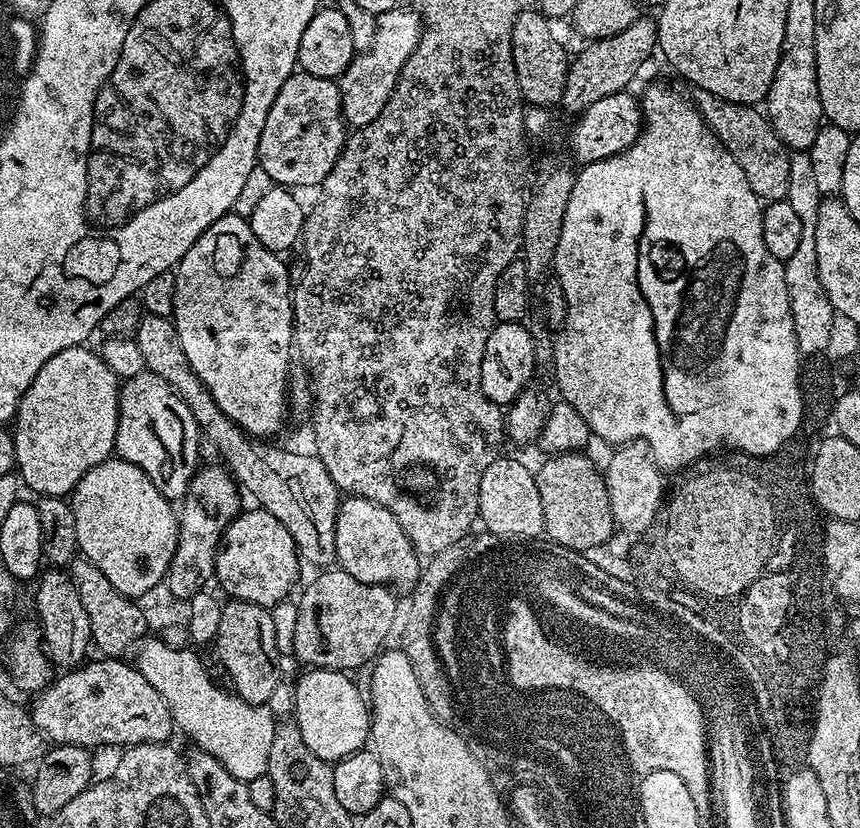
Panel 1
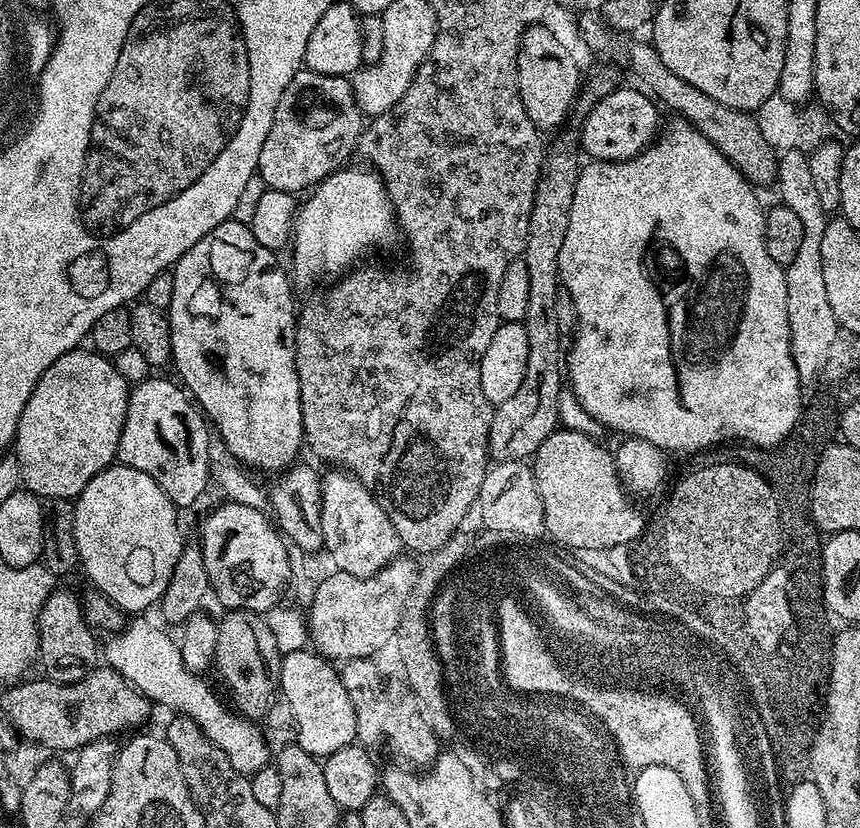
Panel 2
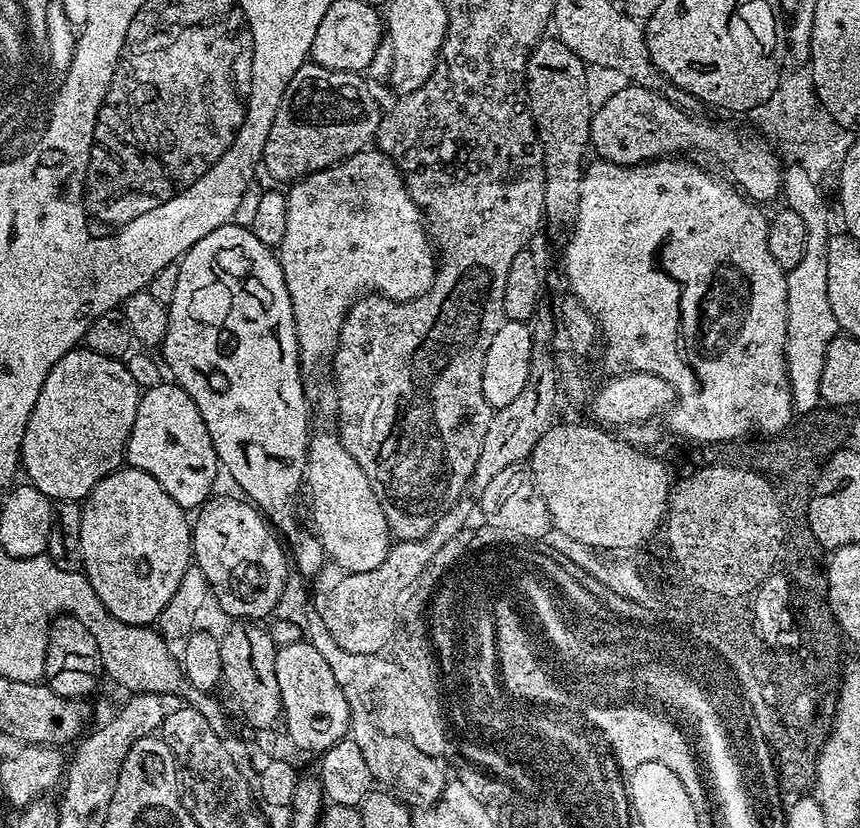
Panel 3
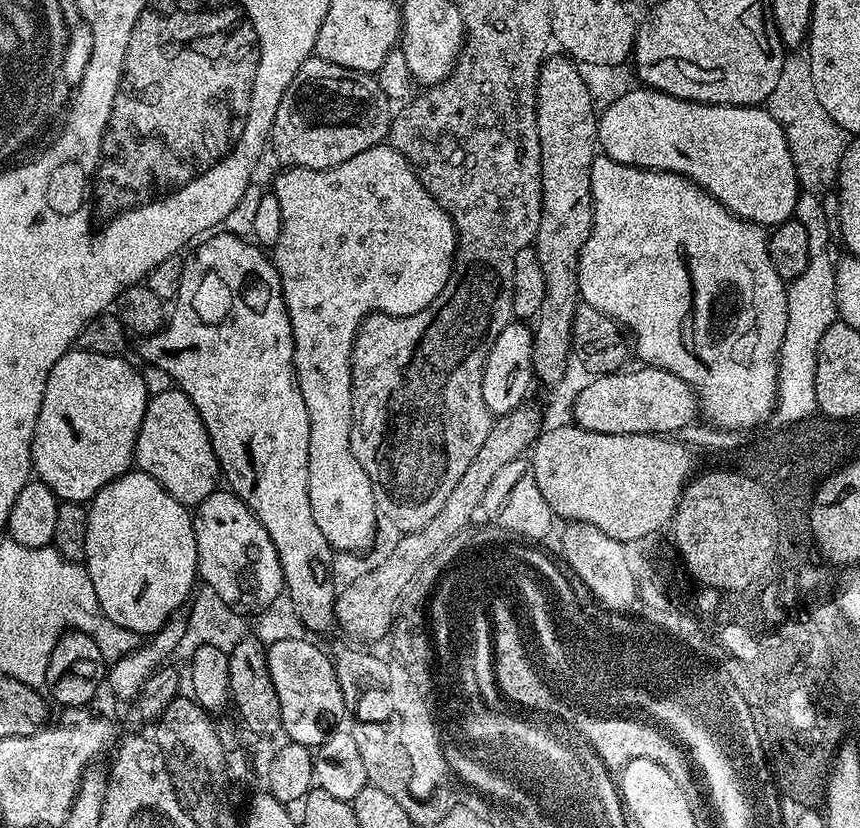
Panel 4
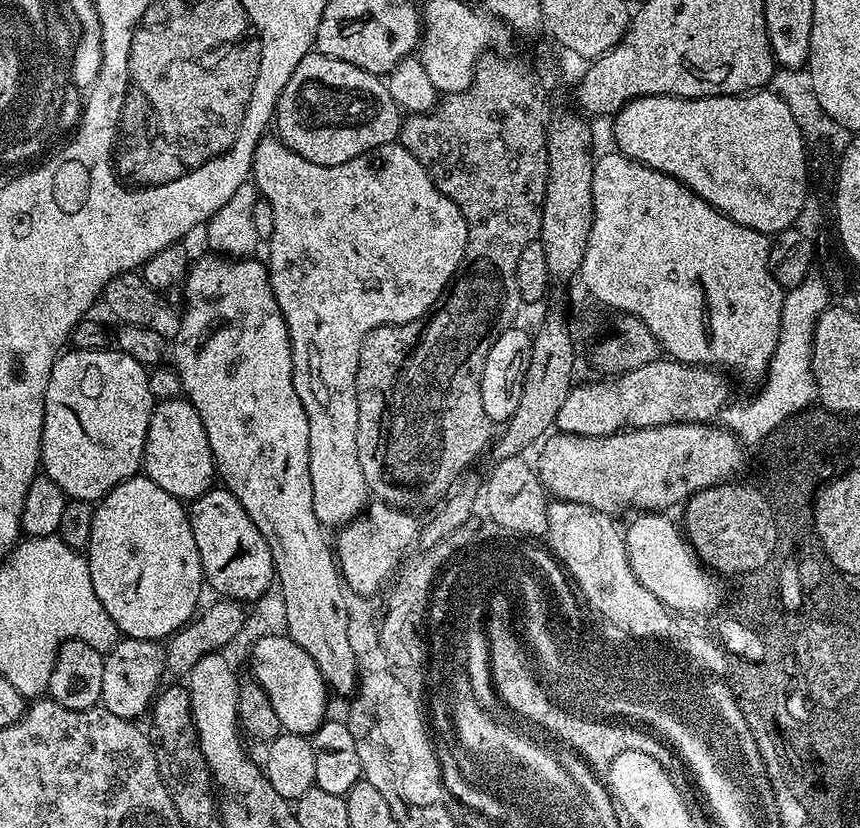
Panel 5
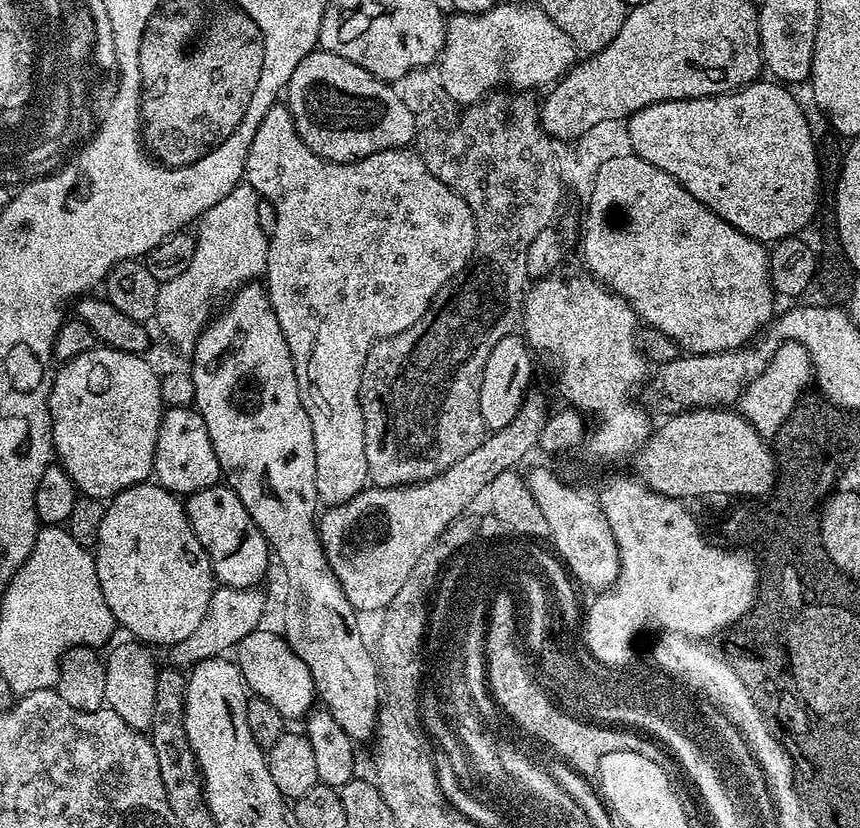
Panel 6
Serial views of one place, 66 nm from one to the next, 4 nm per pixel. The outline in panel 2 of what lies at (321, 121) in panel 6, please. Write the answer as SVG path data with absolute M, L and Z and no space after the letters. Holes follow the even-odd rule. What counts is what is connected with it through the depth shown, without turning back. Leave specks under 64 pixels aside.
M301 70L294 74L290 86L286 86L278 102L270 134L266 134L266 142L262 142L262 154L258 154L256 171L263 178L265 188L293 194L307 193L351 161L348 159L357 151L365 127L366 117L352 97L352 82L349 77Z

